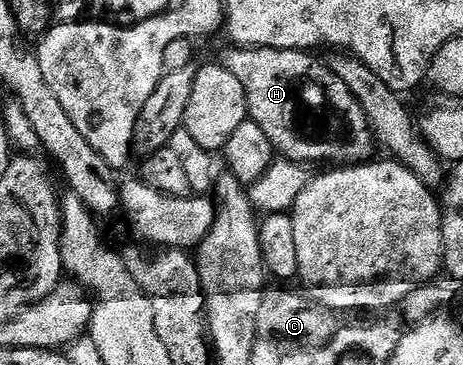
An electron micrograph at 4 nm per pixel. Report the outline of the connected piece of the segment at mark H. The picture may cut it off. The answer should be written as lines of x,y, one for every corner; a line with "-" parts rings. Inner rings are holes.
237,46
227,47
224,63
228,70
232,70
232,74
236,74
236,79
240,82
240,86
244,86
244,94
246,95
246,111
249,119
256,122
256,126
260,126
260,130
264,130
264,134
268,134
268,142
272,142
275,153
279,157
294,161
295,164
303,166
311,166
310,164
326,164
322,166
353,166
355,164
364,164
371,159
370,156
376,149
376,137
370,127
370,120
366,117
360,102
348,90
348,86
344,86
341,78
330,69
329,63
324,59
317,60
317,55
310,52
301,52
300,50
276,50
275,48
239,48

